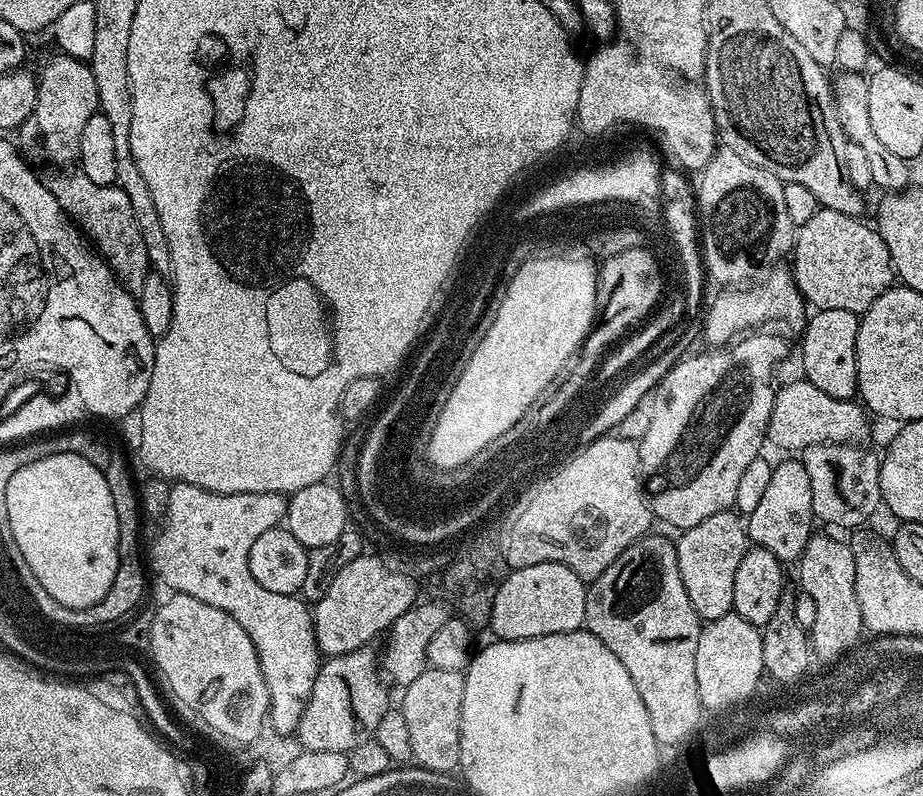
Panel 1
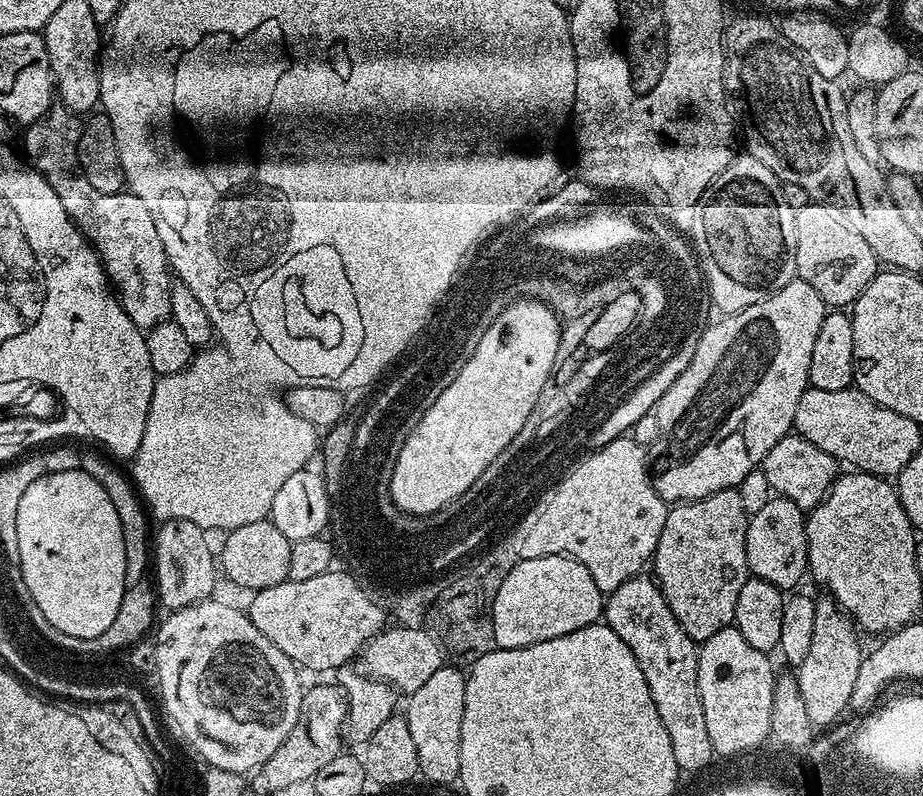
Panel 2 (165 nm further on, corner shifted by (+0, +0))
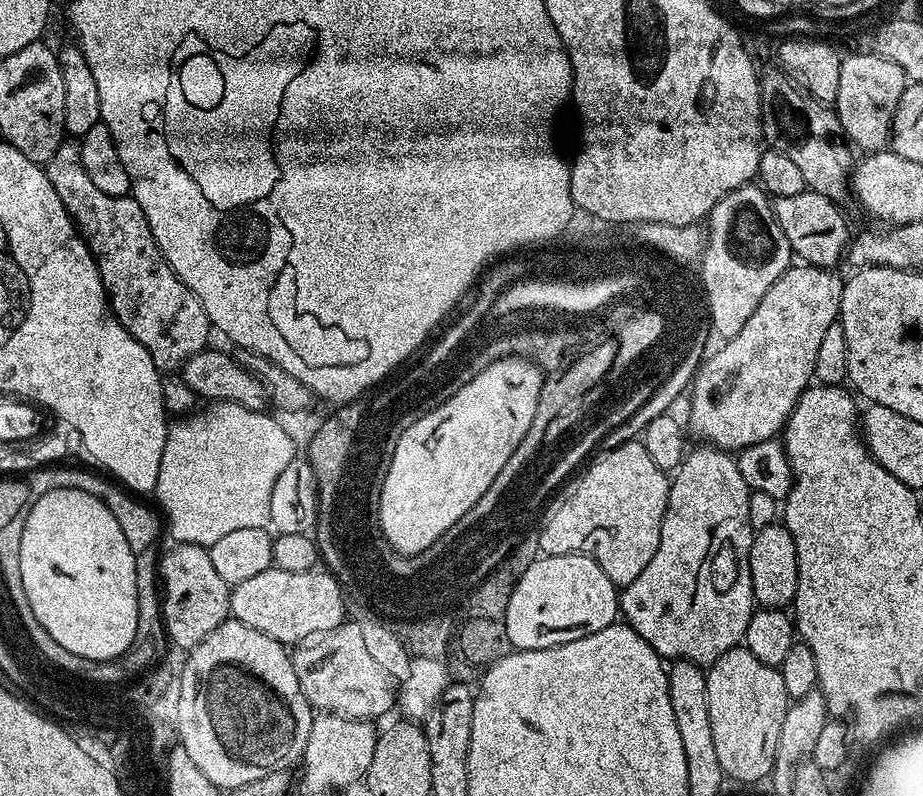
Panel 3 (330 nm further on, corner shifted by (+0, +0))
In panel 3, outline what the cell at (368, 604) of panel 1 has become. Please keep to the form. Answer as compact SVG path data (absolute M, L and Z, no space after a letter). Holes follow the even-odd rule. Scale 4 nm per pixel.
M273 566L262 570L262 574L254 574L254 578L246 578L246 582L235 585L230 592L231 619L246 626L254 626L254 630L262 630L262 634L285 646L295 646L317 632L329 632L331 628L343 624L346 619L344 606L346 607L346 599L341 584L327 570L290 574L290 570L278 570Z

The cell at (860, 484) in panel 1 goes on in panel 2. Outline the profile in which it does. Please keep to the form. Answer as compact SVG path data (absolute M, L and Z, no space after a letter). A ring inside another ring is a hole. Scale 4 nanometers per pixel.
M789 434L774 442L770 454L766 454L762 470L775 495L785 496L807 514L828 497L832 483L841 475L842 464L830 454L826 454L826 450L818 450L814 442L806 442L806 438Z

